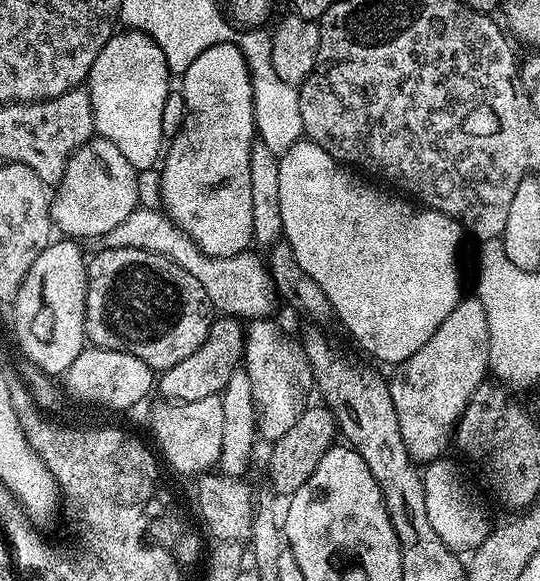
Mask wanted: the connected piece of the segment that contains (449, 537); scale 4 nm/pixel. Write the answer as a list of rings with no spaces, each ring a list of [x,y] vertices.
[[[448,459],[427,461],[423,469],[426,515],[430,517],[430,526],[434,526],[438,538],[442,538],[442,542],[446,542],[446,546],[453,552],[464,554],[477,548],[491,534],[494,519],[488,513],[488,504],[484,501],[485,493],[480,493],[468,481],[467,474],[454,461]]]

